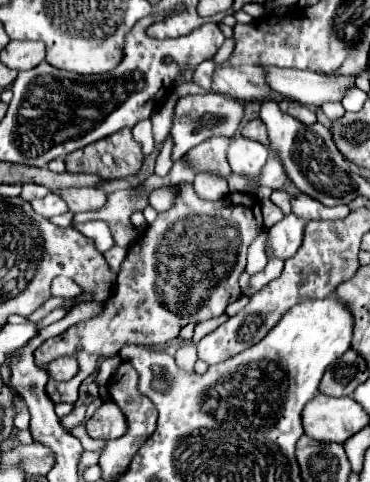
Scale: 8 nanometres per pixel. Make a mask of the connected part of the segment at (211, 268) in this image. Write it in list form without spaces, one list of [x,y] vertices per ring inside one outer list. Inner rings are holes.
[[[187,182],[177,184],[175,204],[169,210],[159,212],[157,220],[143,230],[145,236],[141,236],[141,240],[135,240],[129,246],[117,276],[117,288],[113,296],[105,300],[103,310],[89,320],[73,324],[63,334],[43,342],[35,350],[35,364],[43,370],[47,370],[47,364],[53,362],[57,356],[71,354],[79,360],[79,372],[71,380],[67,382],[57,382],[53,378],[47,380],[47,388],[45,388],[47,396],[55,404],[59,402],[75,404],[79,384],[97,370],[101,358],[117,356],[125,344],[143,344],[143,346],[165,344],[177,338],[179,330],[185,324],[203,322],[203,320],[221,316],[227,304],[235,302],[241,296],[237,280],[239,280],[239,274],[245,270],[247,248],[257,236],[257,226],[259,226],[255,216],[257,208],[261,210],[255,196],[225,196],[223,200],[211,202],[211,200],[199,198],[193,184],[187,184]]]

